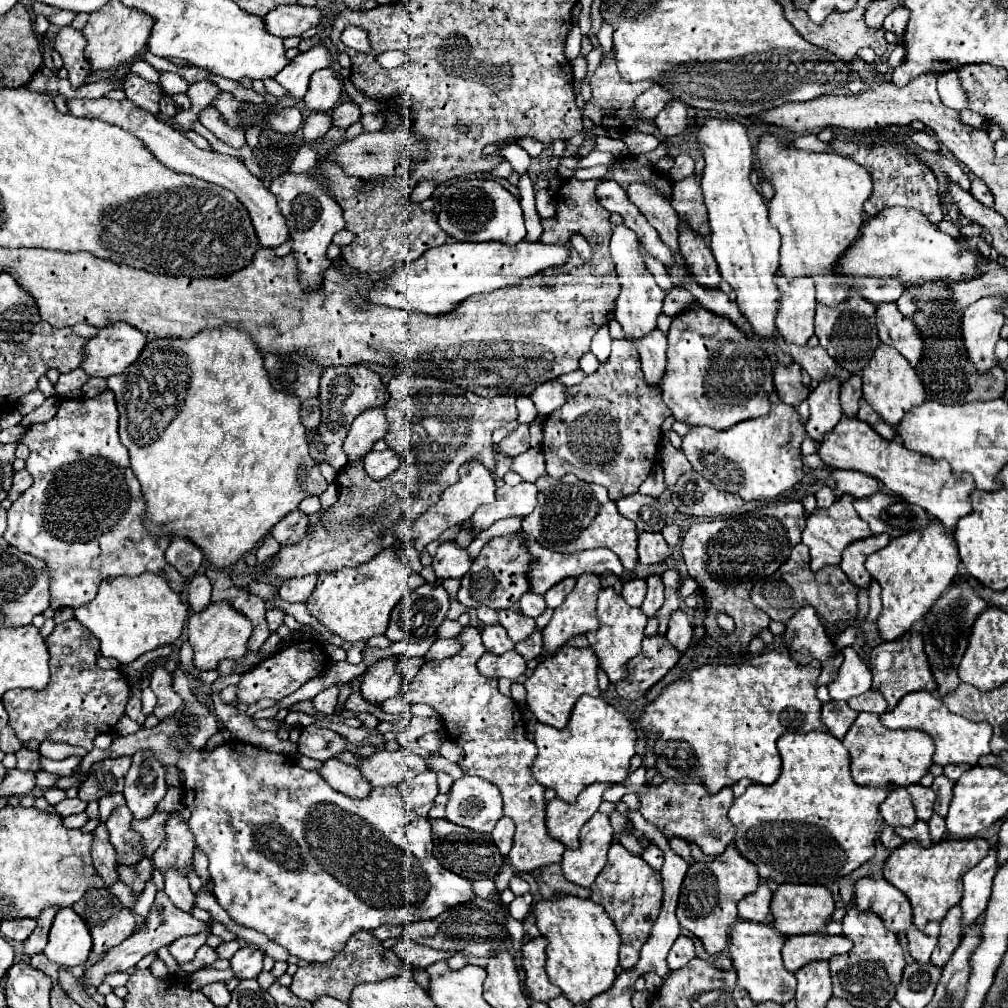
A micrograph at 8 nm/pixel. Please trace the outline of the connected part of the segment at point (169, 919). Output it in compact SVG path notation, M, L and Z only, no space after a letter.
M158 891L156 893L154 903L150 907L150 913L148 913L148 919L144 923L144 927L140 931L136 931L132 937L128 937L124 943L116 945L114 949L110 949L96 965L88 967L88 971L84 973L84 977L80 979L82 983L94 983L94 987L98 987L102 981L104 981L104 975L108 973L114 973L114 971L126 971L128 967L134 967L144 955L164 947L164 945L170 945L174 939L182 937L182 935L194 935L194 933L200 933L204 931L204 923L190 917L186 911L178 909L176 905L172 905L172 901L168 899L168 895L164 891Z

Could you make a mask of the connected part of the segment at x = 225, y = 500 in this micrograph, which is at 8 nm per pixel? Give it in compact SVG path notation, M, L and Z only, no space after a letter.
M224 325L218 329L204 329L190 339L164 337L164 339L148 341L140 357L132 365L128 365L124 373L108 377L108 389L116 393L116 405L120 411L120 425L118 425L120 441L130 451L132 471L142 485L142 495L146 499L146 527L148 531L152 531L152 535L172 535L172 537L188 535L188 539L202 549L208 561L222 569L236 563L244 553L248 553L256 543L260 543L264 535L268 535L270 529L286 513L298 509L298 503L306 497L304 485L300 485L302 483L300 469L312 469L316 461L308 453L306 427L302 423L302 407L300 407L302 401L270 385L270 377L264 369L264 359L260 355L260 349L258 345L252 343L252 337L248 337L246 331Z

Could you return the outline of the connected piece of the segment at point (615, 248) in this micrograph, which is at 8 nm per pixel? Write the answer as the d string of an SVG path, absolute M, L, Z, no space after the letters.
M612 225L612 237L610 237L610 253L616 263L616 275L620 281L620 297L616 301L614 317L624 327L624 333L628 339L642 337L644 333L652 331L656 327L656 317L662 313L662 299L664 291L654 281L654 275L648 271L642 253L640 253L640 241L632 229L622 225Z

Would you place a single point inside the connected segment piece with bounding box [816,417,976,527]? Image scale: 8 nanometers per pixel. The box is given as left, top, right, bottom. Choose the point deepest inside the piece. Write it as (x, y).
(929, 484)

